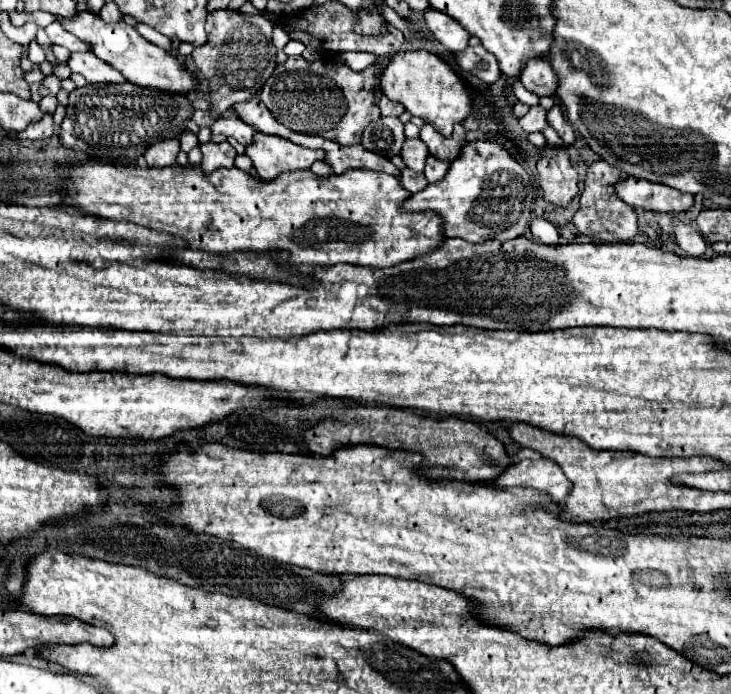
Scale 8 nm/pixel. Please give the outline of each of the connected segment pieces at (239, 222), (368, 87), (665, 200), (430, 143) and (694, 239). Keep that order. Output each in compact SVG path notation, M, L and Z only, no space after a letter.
M86 162L82 166L74 166L74 168L64 168L62 174L68 178L68 182L64 186L60 186L62 190L66 190L66 194L74 196L72 206L86 210L90 214L98 214L100 218L106 220L122 220L122 222L134 222L140 224L144 228L152 228L164 234L172 234L182 238L188 248L198 248L198 250L206 250L212 254L230 254L230 252L268 252L268 250L288 250L290 252L290 264L300 266L300 264L308 264L308 266L320 266L320 268L330 268L336 264L354 264L354 266L370 266L370 268L390 268L390 266L398 266L402 262L432 254L444 240L446 236L442 234L442 216L434 214L432 210L426 212L406 212L402 210L406 198L410 198L412 194L402 186L402 182L386 172L374 172L374 170L346 170L342 176L316 176L310 170L294 170L294 172L286 172L280 174L278 178L274 178L274 182L262 182L260 178L252 178L250 174L234 168L218 168L212 174L204 174L198 166L170 166L164 170L158 168L138 168L138 166L112 166L112 164L100 164L100 162Z
M290 56L284 64L278 64L274 74L266 80L260 98L274 118L286 128L302 134L318 134L338 144L352 146L360 144L362 130L380 118L380 110L376 106L378 70L378 64L362 72L354 72L344 62L306 62L302 56Z
M630 176L622 178L614 190L618 192L618 198L622 198L632 208L644 208L652 212L684 212L694 204L694 196L690 194Z
M424 124L420 128L420 138L422 142L428 146L428 152L444 162L452 162L460 156L460 150L466 144L466 132L462 124L454 126L454 132L450 136L442 136L438 130L434 130L434 126Z
M678 222L674 228L676 234L676 242L678 246L688 254L688 256L704 256L708 244L706 240L700 236L700 232L696 230L696 226L688 226L684 222Z

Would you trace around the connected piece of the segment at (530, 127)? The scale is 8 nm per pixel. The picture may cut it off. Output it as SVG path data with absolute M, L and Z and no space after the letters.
M532 106L526 116L518 118L518 124L524 132L542 132L546 124L546 110L542 106Z

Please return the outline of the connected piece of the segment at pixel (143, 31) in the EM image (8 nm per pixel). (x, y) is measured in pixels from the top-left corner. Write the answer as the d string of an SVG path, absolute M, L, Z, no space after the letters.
M138 23L135 28L148 41L167 51L170 50L172 42L166 36L143 23Z

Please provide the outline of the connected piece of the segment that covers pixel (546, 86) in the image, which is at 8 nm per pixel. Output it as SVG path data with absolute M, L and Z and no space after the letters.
M544 58L526 62L526 66L522 68L522 74L520 74L520 80L526 90L530 90L538 96L554 96L556 88L558 88L558 78Z

